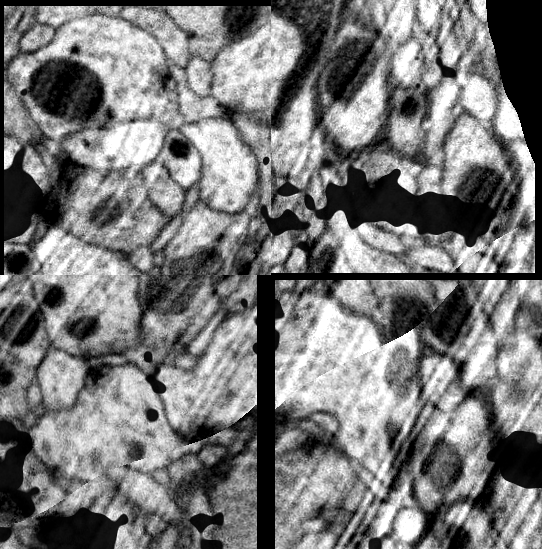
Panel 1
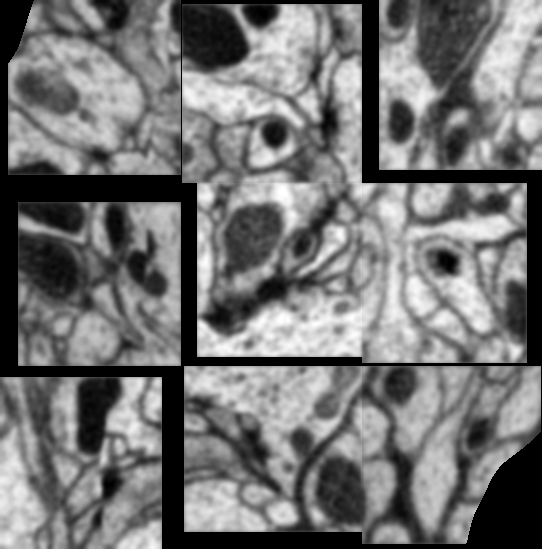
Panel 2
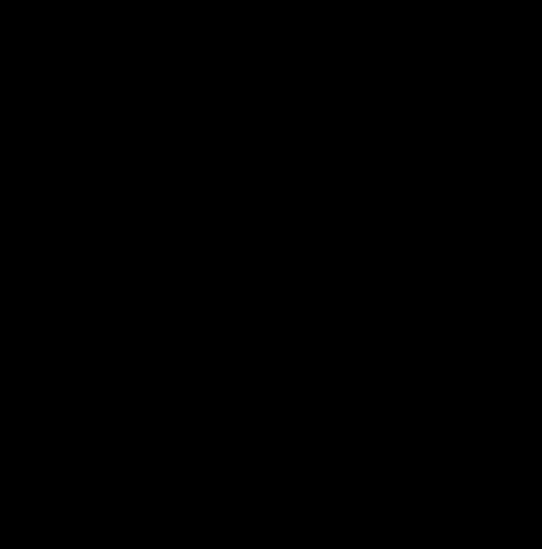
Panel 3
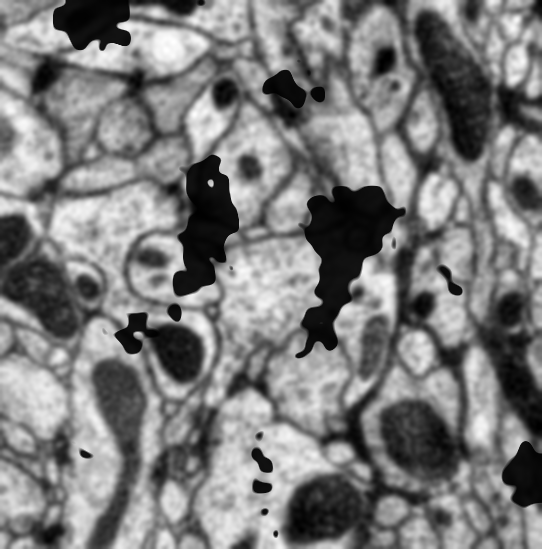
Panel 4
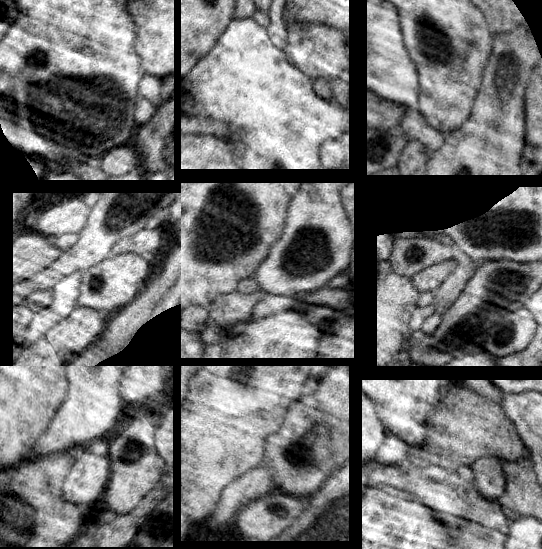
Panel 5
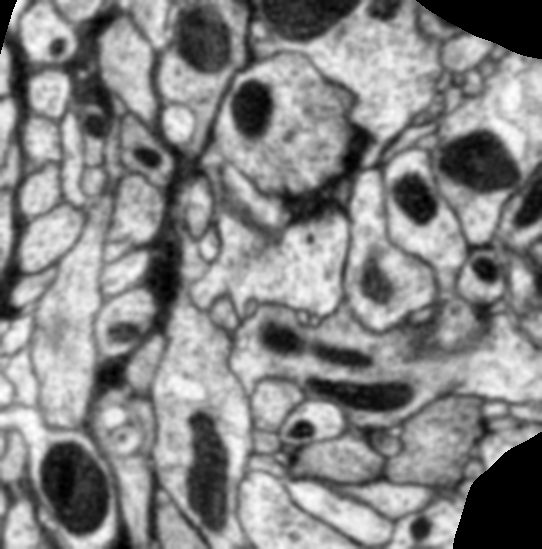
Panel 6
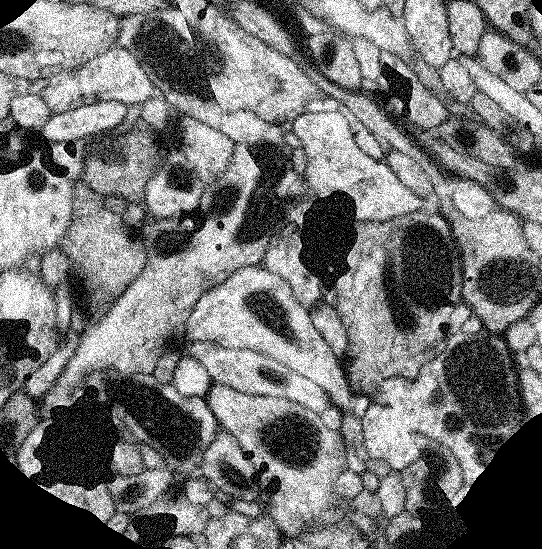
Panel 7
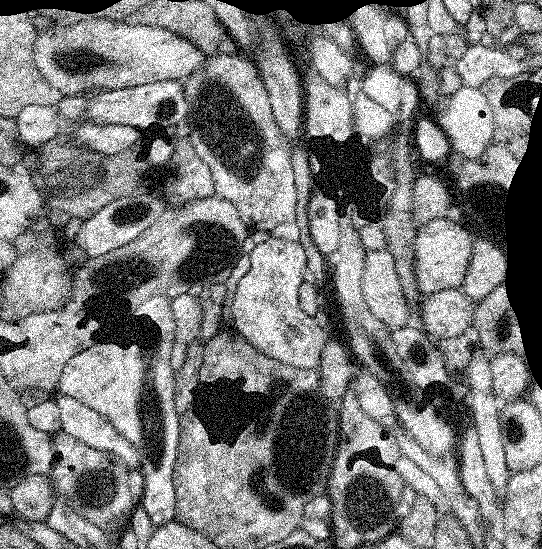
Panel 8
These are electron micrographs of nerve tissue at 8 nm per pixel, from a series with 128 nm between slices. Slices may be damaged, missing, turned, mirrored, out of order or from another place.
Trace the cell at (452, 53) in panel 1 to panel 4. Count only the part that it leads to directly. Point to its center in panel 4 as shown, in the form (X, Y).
(517, 63)

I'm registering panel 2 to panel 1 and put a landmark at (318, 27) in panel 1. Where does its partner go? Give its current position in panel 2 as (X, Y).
(453, 67)

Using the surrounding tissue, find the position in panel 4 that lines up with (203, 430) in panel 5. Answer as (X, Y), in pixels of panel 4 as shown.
(316, 137)

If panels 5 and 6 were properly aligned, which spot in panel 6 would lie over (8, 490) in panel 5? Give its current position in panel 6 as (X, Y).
(219, 67)

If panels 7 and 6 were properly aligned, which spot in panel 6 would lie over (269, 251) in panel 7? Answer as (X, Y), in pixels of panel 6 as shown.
(322, 310)

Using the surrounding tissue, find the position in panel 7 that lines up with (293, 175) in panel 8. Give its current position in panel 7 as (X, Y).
(276, 54)

